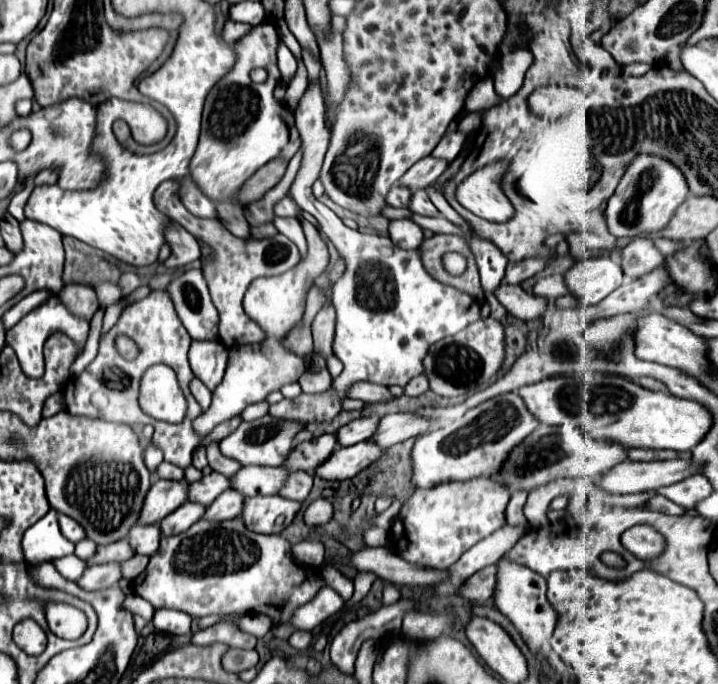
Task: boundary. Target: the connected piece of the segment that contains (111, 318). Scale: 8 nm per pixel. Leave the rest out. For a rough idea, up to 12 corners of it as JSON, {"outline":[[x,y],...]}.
{"outline":[[119,300],[117,304],[109,306],[103,316],[101,338],[113,328],[119,320],[119,306],[123,306]]}

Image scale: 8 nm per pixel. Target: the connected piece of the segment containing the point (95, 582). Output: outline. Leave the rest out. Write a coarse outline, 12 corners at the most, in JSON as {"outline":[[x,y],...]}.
{"outline":[[117,562],[87,568],[77,584],[85,590],[117,586]]}

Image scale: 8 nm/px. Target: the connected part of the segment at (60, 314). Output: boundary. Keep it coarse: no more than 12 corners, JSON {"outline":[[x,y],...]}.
{"outline":[[57,294],[7,332],[21,368],[41,376],[45,340],[63,332],[83,344],[89,320]]}

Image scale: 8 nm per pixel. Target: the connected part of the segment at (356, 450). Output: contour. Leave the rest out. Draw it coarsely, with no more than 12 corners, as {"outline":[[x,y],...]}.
{"outline":[[371,440],[335,450],[317,474],[347,480],[387,448]]}

